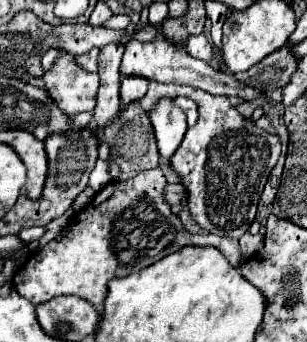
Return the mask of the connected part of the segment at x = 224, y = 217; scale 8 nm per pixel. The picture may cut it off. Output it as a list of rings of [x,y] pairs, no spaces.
[[[149,83],[141,107],[149,113],[159,99],[178,96],[197,99],[199,121],[187,129],[183,143],[169,159],[169,167],[179,175],[179,183],[187,191],[187,207],[193,221],[213,235],[239,239],[255,221],[259,197],[281,153],[281,139],[245,119],[227,97],[207,95],[195,87]]]

